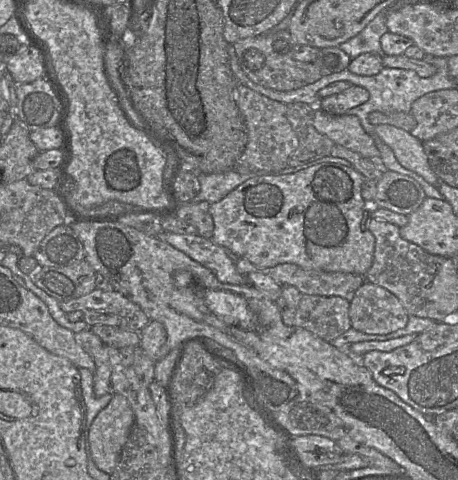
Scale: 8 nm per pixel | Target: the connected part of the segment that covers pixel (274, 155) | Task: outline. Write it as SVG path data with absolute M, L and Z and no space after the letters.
M238 83L233 97L248 132L248 142L238 166L248 166L252 172L279 172L287 168L290 155L299 146L298 137L287 119L287 105Z

